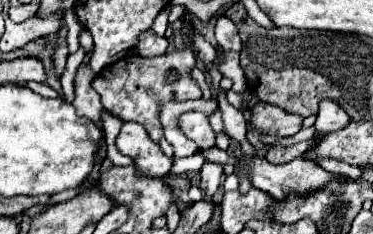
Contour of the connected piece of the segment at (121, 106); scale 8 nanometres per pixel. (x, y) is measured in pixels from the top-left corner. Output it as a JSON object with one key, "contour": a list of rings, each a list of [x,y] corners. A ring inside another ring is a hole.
{"contour":[[[178,49],[156,57],[142,57],[142,55],[128,55],[110,67],[102,69],[92,87],[102,97],[104,109],[108,109],[112,115],[118,115],[122,121],[138,121],[146,127],[148,135],[152,135],[152,141],[162,139],[162,123],[160,123],[160,109],[166,101],[188,101],[188,99],[200,99],[202,91],[198,83],[192,79],[192,69],[196,67],[196,53],[192,49]],[[166,71],[178,71],[180,79],[176,83],[166,83],[164,73]]]}

